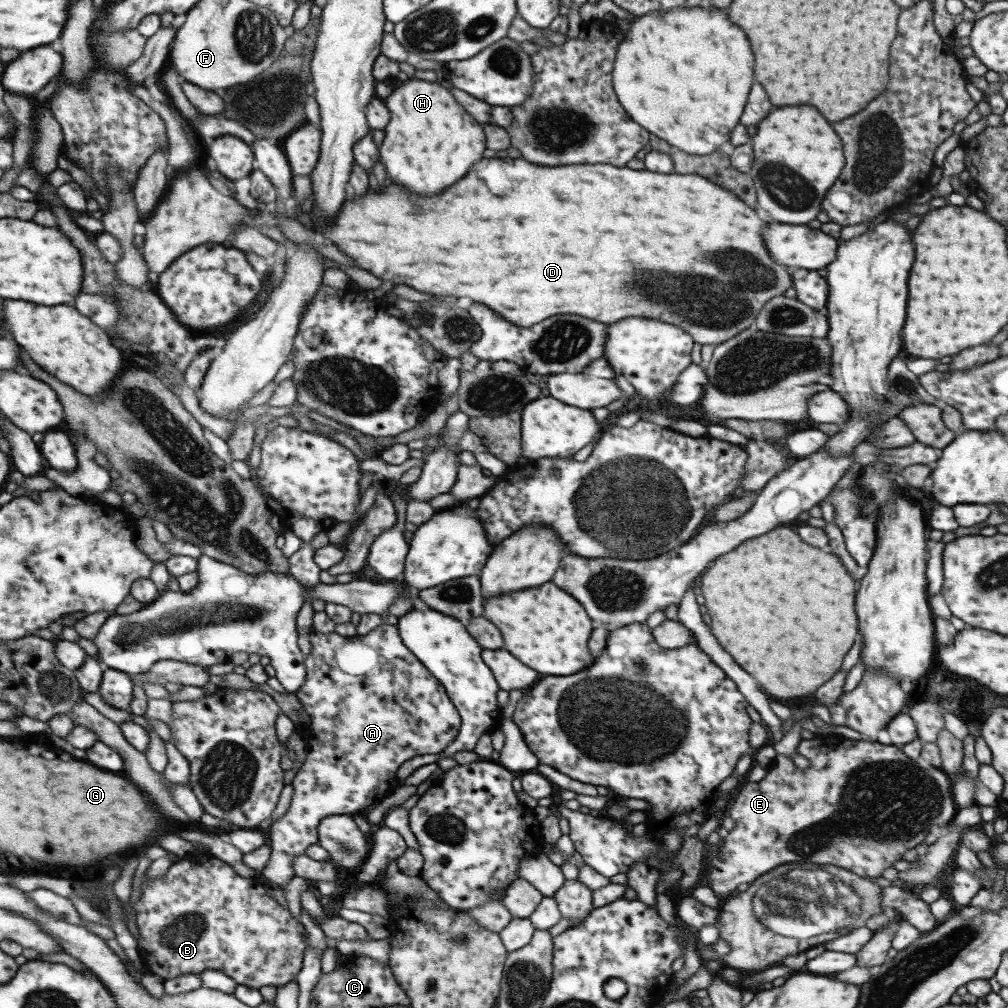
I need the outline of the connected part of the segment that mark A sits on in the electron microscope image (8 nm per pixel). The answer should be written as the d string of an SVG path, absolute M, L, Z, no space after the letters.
M381 623L377 625L373 630L370 630L364 635L353 635L351 637L343 637L335 633L335 631L329 633L319 633L312 631L308 634L310 651L307 656L304 657L305 666L305 678L303 684L294 692L298 701L303 706L305 714L309 716L309 727L313 732L313 738L307 738L306 748L307 753L303 764L300 765L297 772L292 778L293 794L289 803L287 811L277 819L274 823L270 824L269 831L267 832L267 843L271 847L269 858L263 866L260 874L272 881L277 885L285 884L288 880L291 880L294 876L294 870L292 867L292 858L294 856L301 856L304 854L307 846L315 844L317 842L317 836L315 829L319 824L319 821L329 815L351 815L367 806L380 804L384 795L389 794L400 784L395 776L397 768L413 758L413 756L423 756L423 754L437 754L440 753L458 733L460 727L460 716L457 709L451 704L443 685L427 671L427 668L417 661L417 658L411 654L411 651L402 643L399 638L398 630L396 626L391 624Z

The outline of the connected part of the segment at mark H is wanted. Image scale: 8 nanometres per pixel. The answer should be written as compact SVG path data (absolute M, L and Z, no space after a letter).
M409 79L394 88L383 102L389 118L382 130L382 143L378 145L378 160L383 162L391 182L409 192L431 196L441 192L443 186L457 182L467 174L471 164L481 160L485 148L481 126L465 114L449 90L439 83Z

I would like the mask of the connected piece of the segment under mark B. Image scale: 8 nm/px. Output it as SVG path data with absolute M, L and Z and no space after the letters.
M207 853L174 860L159 878L148 880L144 876L141 896L133 908L141 935L137 948L143 968L163 980L211 969L226 974L237 985L258 989L267 985L283 986L293 981L301 968L305 948L302 924L267 895L258 879L237 875L227 863Z

